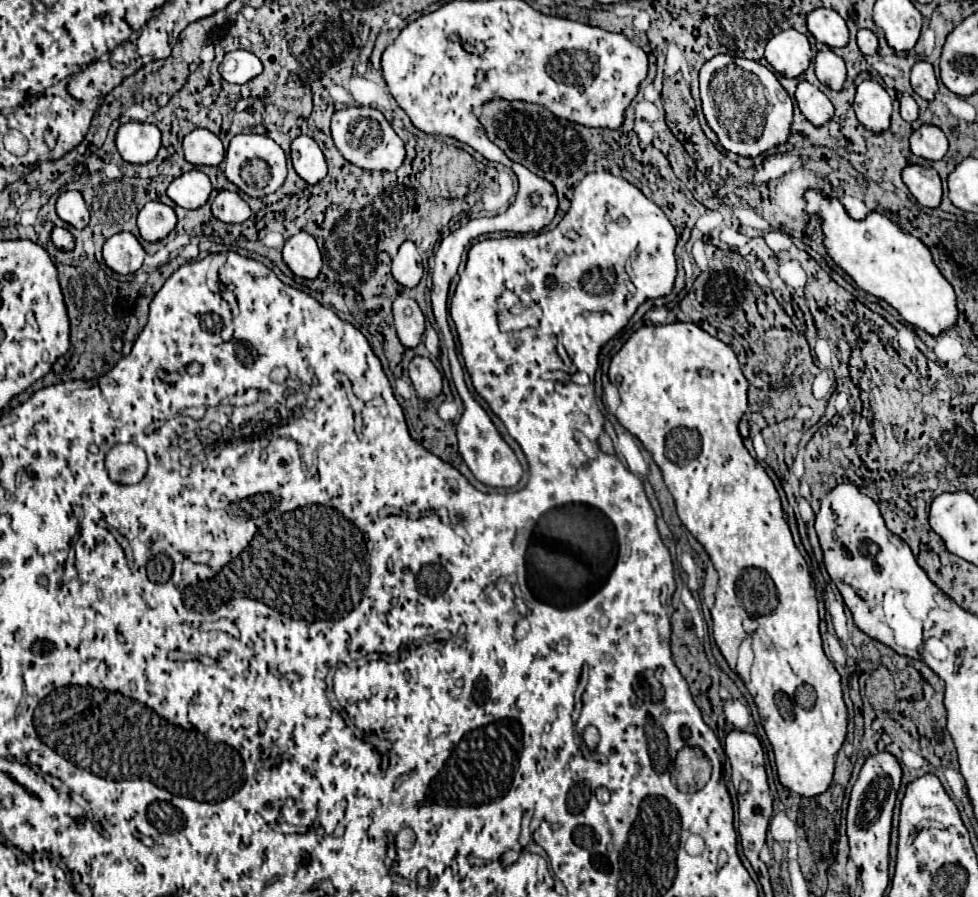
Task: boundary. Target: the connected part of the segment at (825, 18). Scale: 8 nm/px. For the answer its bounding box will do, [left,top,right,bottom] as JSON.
[806,9,848,47]

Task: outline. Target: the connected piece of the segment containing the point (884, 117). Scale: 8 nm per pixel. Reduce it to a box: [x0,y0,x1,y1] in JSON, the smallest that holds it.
[854,81,892,131]

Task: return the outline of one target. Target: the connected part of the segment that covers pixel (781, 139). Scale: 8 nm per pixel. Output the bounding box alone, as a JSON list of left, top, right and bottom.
[700,55,792,157]

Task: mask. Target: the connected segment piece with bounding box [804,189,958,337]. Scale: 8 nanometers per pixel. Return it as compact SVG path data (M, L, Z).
M808 189L804 193L804 201L806 213L820 219L828 257L846 271L864 293L884 299L906 323L924 329L932 337L938 337L942 331L956 325L958 307L954 289L934 265L930 249L918 237L906 233L878 211L856 221L846 213L840 199L824 195L818 189Z

